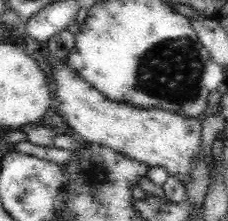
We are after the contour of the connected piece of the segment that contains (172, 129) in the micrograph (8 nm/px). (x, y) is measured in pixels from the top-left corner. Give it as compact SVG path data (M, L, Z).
M51 56L48 66L52 71L58 101L56 110L68 128L82 136L85 142L108 147L150 168L164 167L185 185L195 157L201 152L202 125L199 119L160 108L141 108L129 102L110 101L72 70L68 66L68 59Z

